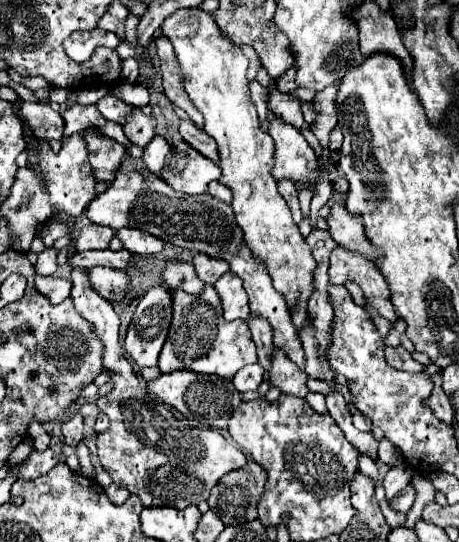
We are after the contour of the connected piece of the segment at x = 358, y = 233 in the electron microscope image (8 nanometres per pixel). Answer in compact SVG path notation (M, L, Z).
M333 201L331 211L327 215L327 225L329 225L329 233L335 239L337 245L349 247L351 251L363 253L367 259L375 261L375 257L379 255L379 251L375 249L375 245L367 239L365 229L363 229L363 217L349 213L345 203L341 201Z

